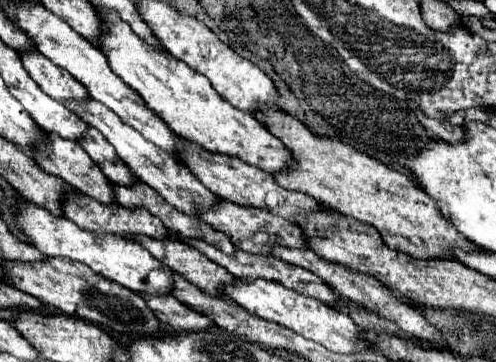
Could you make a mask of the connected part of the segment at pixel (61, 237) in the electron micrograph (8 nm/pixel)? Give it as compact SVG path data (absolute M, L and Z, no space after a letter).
M34 204L22 206L16 222L18 228L32 240L32 244L46 256L62 256L74 262L82 262L90 266L94 272L102 274L104 278L114 280L136 294L154 294L154 296L172 294L174 270L168 268L166 264L160 264L160 260L152 258L152 254L146 252L146 248L142 248L134 240L120 240L116 236L106 236L106 234L94 238L90 232L78 228L68 218L56 218L48 210L38 208Z

